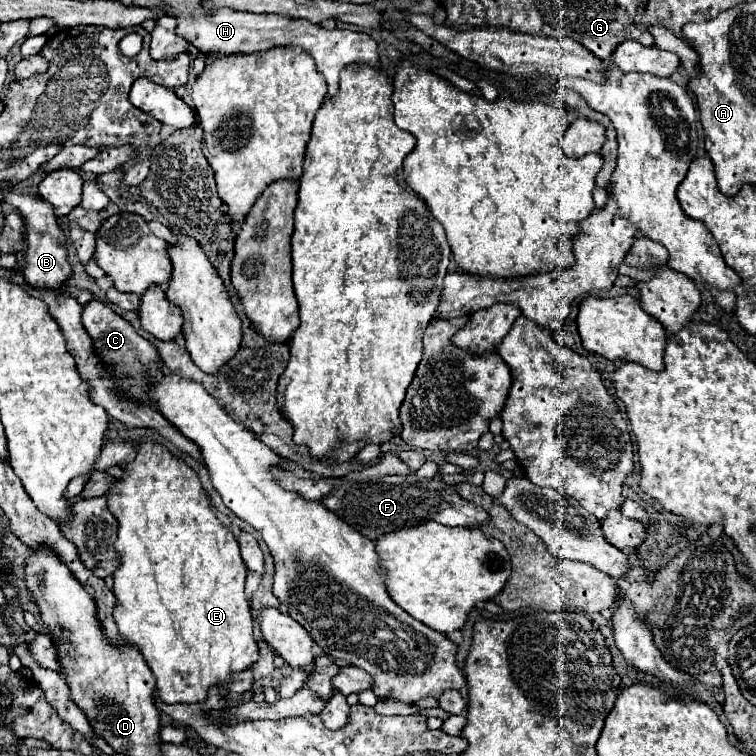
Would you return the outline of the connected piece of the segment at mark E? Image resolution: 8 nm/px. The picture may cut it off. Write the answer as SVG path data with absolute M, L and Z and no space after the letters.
M143 438L137 444L137 456L133 462L129 464L121 464L123 468L123 476L119 480L115 480L115 484L109 488L107 492L107 506L111 510L111 514L117 518L119 522L119 532L117 532L117 542L115 542L115 550L119 554L119 568L113 574L115 580L115 588L113 594L117 598L117 606L115 606L115 622L119 626L119 634L123 640L127 640L129 644L137 646L139 652L143 654L147 666L151 668L153 676L155 676L155 688L159 698L165 704L197 704L203 702L207 698L207 690L211 686L221 686L221 682L231 680L231 676L235 672L243 672L247 670L253 662L257 662L259 652L257 652L257 642L253 636L253 616L251 616L251 606L249 600L245 596L245 576L247 576L247 566L243 564L243 558L239 554L239 546L237 546L237 538L231 534L231 530L227 526L223 526L217 516L215 510L211 508L211 498L207 496L207 492L203 490L197 474L177 456L173 456L165 446L157 444L151 438Z

